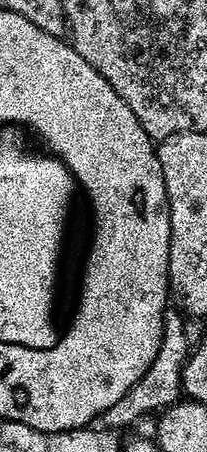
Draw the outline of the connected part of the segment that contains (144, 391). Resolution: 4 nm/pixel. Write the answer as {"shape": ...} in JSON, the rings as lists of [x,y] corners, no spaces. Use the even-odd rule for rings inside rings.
{"shape":[[[175,308],[164,311],[162,320],[162,338],[157,356],[154,357],[153,364],[141,378],[113,406],[107,409],[101,416],[102,425],[110,430],[122,430],[121,428],[132,427],[143,415],[156,413],[174,405],[182,397],[183,368],[190,357],[191,347],[185,338],[184,317]]]}

